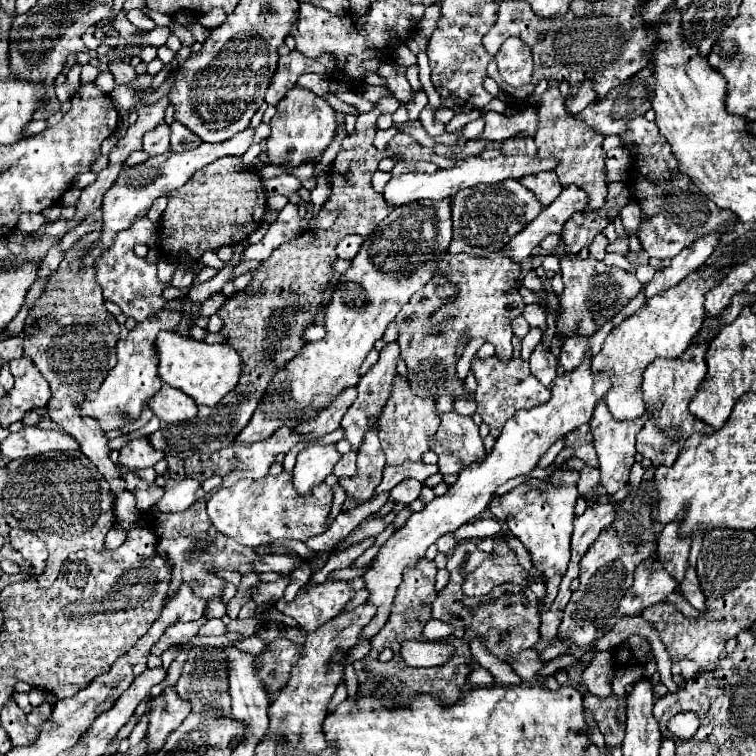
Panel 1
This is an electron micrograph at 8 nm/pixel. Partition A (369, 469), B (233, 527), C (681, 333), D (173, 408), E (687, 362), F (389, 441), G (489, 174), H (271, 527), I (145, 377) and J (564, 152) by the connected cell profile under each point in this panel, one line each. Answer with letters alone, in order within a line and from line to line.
A
B H
C
D
E
F
G
I
J

